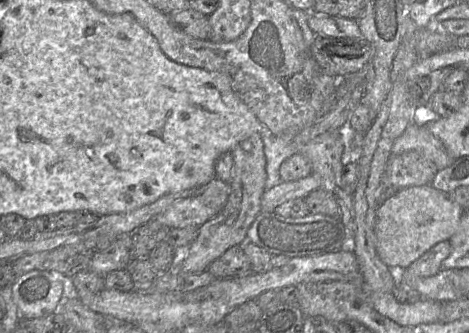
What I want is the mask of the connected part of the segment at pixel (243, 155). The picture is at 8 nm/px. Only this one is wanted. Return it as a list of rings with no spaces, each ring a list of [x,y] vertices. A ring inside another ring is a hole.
[[[260,132],[238,143],[230,153],[234,160],[234,176],[228,201],[216,216],[199,227],[198,236],[178,269],[183,273],[201,273],[227,249],[247,241],[247,231],[260,213],[261,198],[267,189],[266,158]]]

